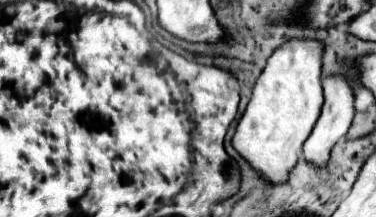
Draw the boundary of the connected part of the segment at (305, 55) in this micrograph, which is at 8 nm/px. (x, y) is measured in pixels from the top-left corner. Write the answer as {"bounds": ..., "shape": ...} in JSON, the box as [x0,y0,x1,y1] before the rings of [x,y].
{"bounds":[232,40,324,186],"shape":[[[292,40],[280,46],[268,58],[266,68],[256,80],[252,100],[232,136],[234,150],[270,186],[288,180],[292,168],[298,162],[300,150],[320,116],[322,54],[324,46],[316,40]]]}

